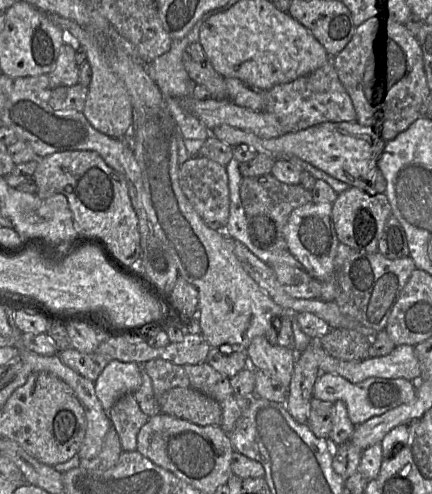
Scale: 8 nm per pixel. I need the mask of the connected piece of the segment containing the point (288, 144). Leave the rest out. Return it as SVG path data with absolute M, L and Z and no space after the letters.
M357 119L340 122L327 121L273 138L264 138L229 125L215 127L211 129L211 133L230 146L247 144L253 147L256 153L268 154L275 160L296 156L350 186L371 192L385 192L386 189L385 170L382 163L385 137Z

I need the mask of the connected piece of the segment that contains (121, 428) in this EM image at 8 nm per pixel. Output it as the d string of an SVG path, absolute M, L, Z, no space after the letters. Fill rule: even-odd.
M133 393L124 394L118 398L107 411L107 415L118 435L122 450L136 451L137 435L149 417L142 412Z

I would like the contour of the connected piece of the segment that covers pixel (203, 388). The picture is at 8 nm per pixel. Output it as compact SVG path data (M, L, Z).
M206 361L184 365L190 386L206 396L221 402L233 394L229 378L213 369Z

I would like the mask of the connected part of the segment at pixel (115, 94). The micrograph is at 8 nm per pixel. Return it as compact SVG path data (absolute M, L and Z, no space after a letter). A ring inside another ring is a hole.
M48 14L52 22L63 31L68 31L80 42L80 48L86 52L87 61L92 70L91 82L88 86L87 98L83 114L98 131L114 137L133 142L132 104L124 83L113 73L98 47L84 27L74 20L57 14Z

